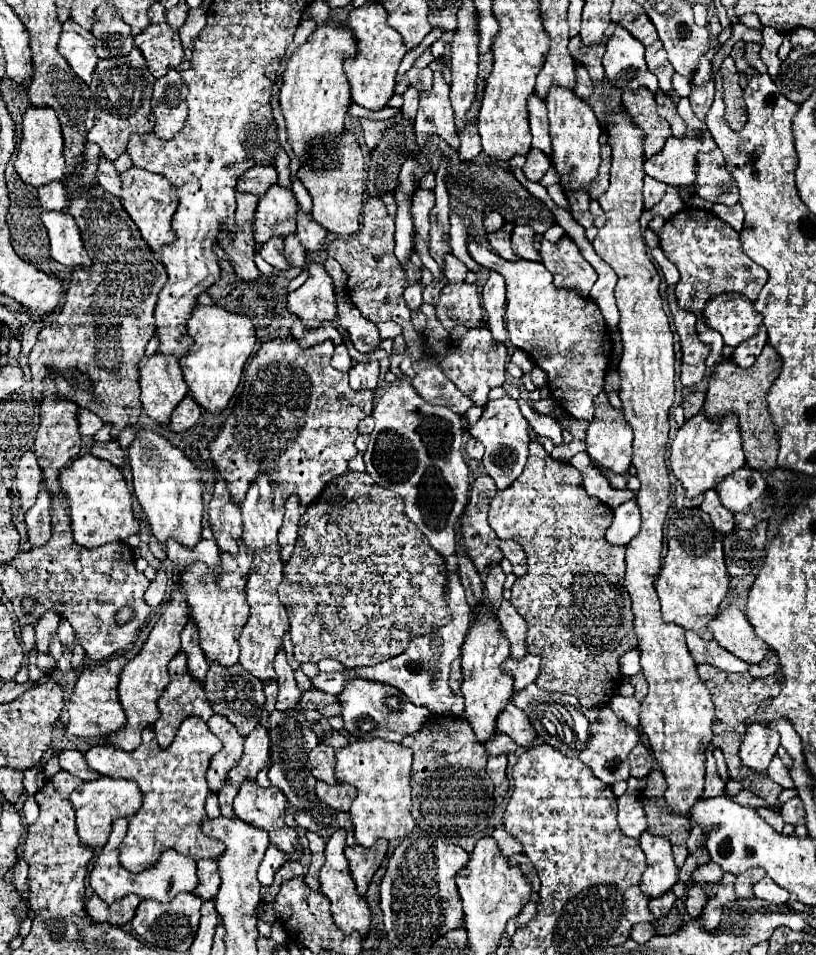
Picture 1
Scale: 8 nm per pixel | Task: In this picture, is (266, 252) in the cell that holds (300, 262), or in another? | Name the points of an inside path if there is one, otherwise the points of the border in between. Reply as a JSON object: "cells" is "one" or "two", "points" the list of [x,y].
{"cells":"two","points":[[284,239],[282,254],[283,257],[289,262],[289,265],[291,265],[292,269]]}

